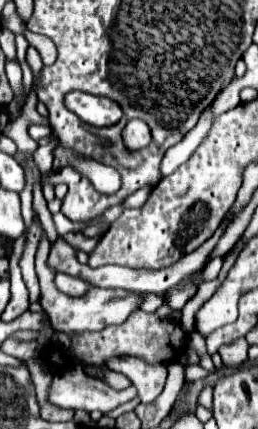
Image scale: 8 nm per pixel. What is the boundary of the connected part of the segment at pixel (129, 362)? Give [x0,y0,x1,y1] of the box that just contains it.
[106,356,168,404]

